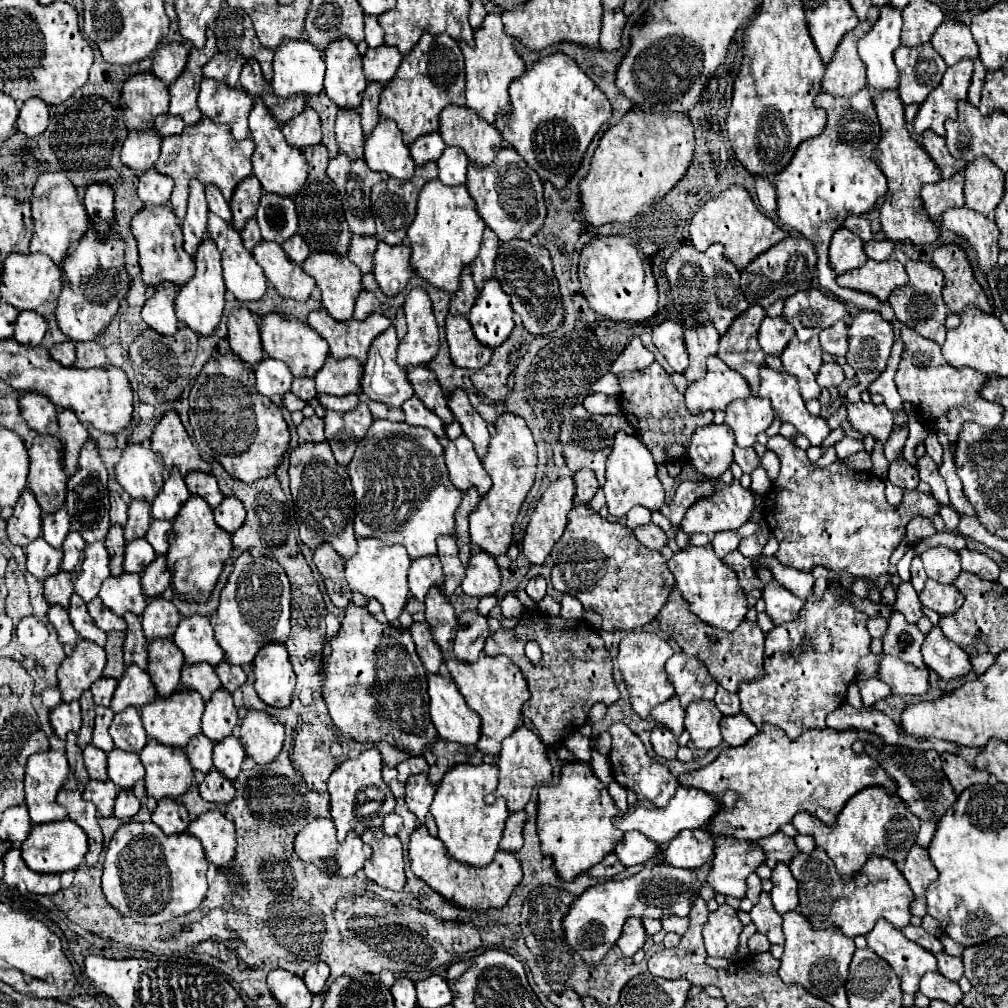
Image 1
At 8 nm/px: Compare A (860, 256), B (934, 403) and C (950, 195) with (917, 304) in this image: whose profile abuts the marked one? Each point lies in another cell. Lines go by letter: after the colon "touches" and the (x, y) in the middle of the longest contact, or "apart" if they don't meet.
A: apart
B: touches (921, 335)
C: apart

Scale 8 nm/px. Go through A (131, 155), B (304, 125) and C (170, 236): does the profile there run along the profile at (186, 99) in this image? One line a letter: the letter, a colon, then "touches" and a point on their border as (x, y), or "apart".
A: apart
B: apart
C: apart

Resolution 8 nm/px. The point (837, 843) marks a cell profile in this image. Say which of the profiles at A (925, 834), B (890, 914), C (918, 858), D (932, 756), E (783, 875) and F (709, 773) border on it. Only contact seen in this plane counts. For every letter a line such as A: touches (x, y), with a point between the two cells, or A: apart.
A: touches (917, 832)
B: touches (859, 868)
C: touches (906, 853)
D: touches (908, 806)
E: apart
F: touches (843, 806)

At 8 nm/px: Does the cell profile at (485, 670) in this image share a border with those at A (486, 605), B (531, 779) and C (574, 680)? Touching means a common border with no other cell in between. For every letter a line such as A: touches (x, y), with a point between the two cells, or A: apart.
A: apart
B: touches (504, 739)
C: touches (518, 670)

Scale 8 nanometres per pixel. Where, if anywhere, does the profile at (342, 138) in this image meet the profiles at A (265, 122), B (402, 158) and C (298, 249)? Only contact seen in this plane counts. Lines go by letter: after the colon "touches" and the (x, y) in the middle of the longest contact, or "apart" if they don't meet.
A: apart
B: touches (363, 147)
C: apart

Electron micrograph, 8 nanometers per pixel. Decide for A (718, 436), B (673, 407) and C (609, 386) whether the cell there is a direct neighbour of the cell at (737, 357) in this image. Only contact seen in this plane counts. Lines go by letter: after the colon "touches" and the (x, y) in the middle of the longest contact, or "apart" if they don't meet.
A: apart
B: apart
C: apart

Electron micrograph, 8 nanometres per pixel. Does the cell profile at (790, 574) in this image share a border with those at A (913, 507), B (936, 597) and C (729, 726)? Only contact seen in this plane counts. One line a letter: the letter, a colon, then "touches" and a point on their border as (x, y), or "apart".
A: touches (790, 566)
B: apart
C: apart

